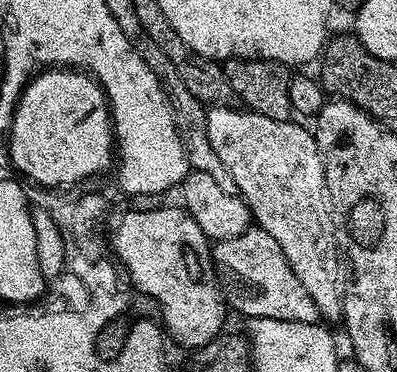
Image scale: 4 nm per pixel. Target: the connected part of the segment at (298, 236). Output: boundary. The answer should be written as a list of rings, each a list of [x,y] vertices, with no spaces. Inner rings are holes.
[[[211,107],[207,109],[207,134],[209,135],[209,143],[213,147],[213,151],[217,155],[217,159],[221,159],[221,163],[225,163],[225,167],[229,171],[229,175],[233,175],[233,183],[237,183],[237,187],[239,188],[239,196],[243,198],[243,201],[249,206],[251,209],[251,215],[254,221],[254,224],[258,226],[260,229],[264,229],[265,231],[269,231],[269,235],[273,235],[273,239],[277,239],[278,245],[281,246],[281,251],[285,255],[285,259],[289,263],[289,267],[293,267],[293,275],[297,275],[297,279],[301,279],[301,287],[305,287],[305,291],[309,291],[309,299],[313,299],[313,303],[317,307],[317,311],[319,312],[320,318],[324,322],[332,323],[331,321],[338,322],[340,318],[343,316],[343,296],[345,294],[345,279],[343,283],[343,267],[345,271],[345,265],[339,262],[339,253],[341,257],[341,249],[338,249],[335,246],[335,221],[331,218],[331,205],[327,202],[327,196],[329,196],[329,190],[327,187],[327,176],[325,175],[325,167],[323,166],[323,155],[320,153],[319,148],[317,147],[317,143],[315,142],[315,135],[314,132],[310,128],[307,129],[300,123],[298,120],[292,119],[289,121],[274,121],[273,119],[265,119],[265,115],[257,115],[256,113],[252,113],[250,111],[244,111],[242,108],[235,109],[236,107]]]

